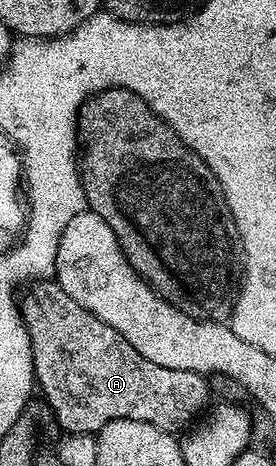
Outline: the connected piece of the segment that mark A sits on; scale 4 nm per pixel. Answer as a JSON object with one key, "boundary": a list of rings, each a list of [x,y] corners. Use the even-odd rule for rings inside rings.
{"boundary":[[[55,280],[33,281],[27,289],[28,294],[25,297],[23,294],[18,304],[20,318],[24,320],[24,326],[30,335],[34,381],[39,392],[40,389],[44,392],[44,397],[65,434],[95,435],[114,419],[134,419],[175,434],[176,429],[183,430],[205,412],[204,404],[210,401],[210,394],[208,382],[201,374],[194,371],[174,371],[170,367],[158,367],[158,363],[150,363],[150,359],[138,355],[138,351],[134,351],[134,347],[130,347],[130,343],[126,343],[122,335],[114,331],[114,327],[90,315],[86,307],[78,307],[78,303],[74,303],[74,299],[70,299],[70,295],[66,295],[66,291],[62,291]]]}

